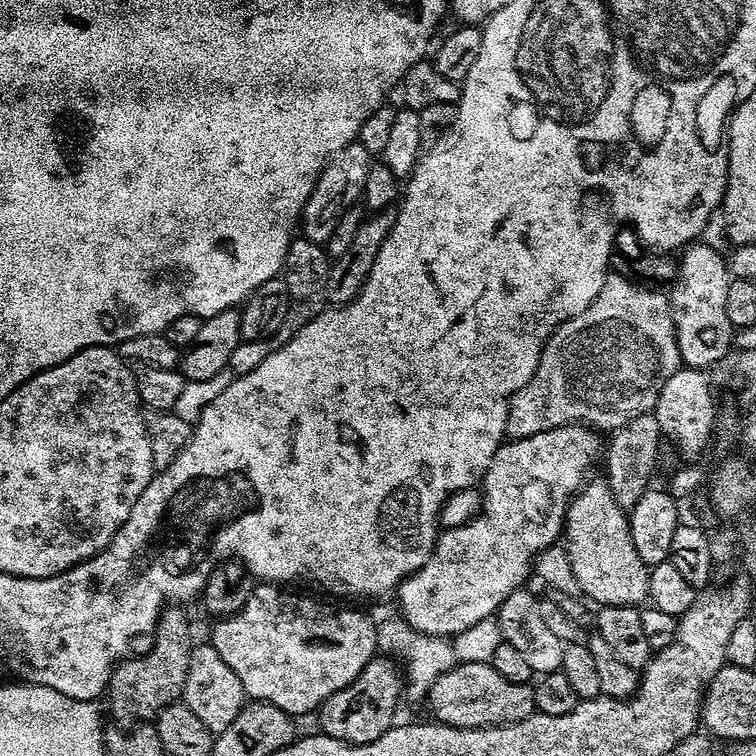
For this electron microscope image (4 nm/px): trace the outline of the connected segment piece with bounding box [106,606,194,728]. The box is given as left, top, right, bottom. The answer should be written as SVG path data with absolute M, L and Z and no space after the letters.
M168 606L161 612L150 651L142 656L129 657L114 667L108 680L106 700L110 702L110 712L115 719L113 721L119 727L129 728L149 723L166 706L181 699L194 639L190 634L188 618L180 608L183 607Z

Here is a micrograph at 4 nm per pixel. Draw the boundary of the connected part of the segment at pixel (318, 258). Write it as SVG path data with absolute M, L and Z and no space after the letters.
M294 238L290 242L282 269L282 279L290 290L290 310L286 314L286 322L282 322L280 329L270 338L257 340L251 346L244 342L237 346L234 354L230 354L228 359L228 368L236 376L246 374L250 370L254 370L254 366L266 362L266 358L270 358L272 352L277 352L286 342L290 342L290 338L294 338L294 334L298 330L302 330L302 326L306 326L306 322L310 322L320 312L324 311L328 304L326 282L328 281L329 263L330 257L325 245L315 244L313 240L303 238Z

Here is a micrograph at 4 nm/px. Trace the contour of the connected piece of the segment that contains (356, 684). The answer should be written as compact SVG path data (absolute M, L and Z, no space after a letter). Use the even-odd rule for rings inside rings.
M384 654L372 657L370 673L354 678L342 690L330 694L318 709L320 716L319 731L330 738L338 738L347 744L365 744L382 738L397 719L396 707L400 704L402 692L402 672L395 659ZM396 716L396 717L395 717Z

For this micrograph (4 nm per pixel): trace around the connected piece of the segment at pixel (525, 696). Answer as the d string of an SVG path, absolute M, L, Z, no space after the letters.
M457 662L428 688L426 701L435 719L455 728L489 728L492 724L517 724L536 711L532 684L515 684L502 678L491 663Z

